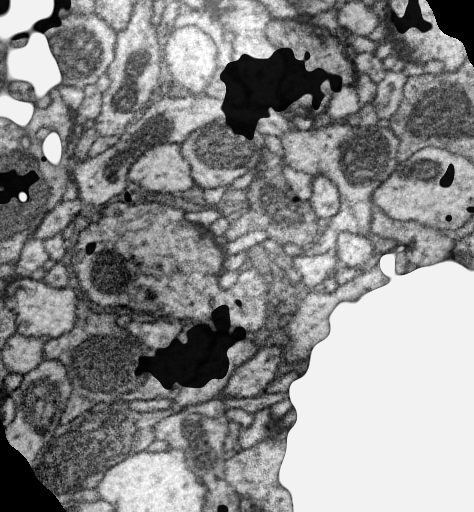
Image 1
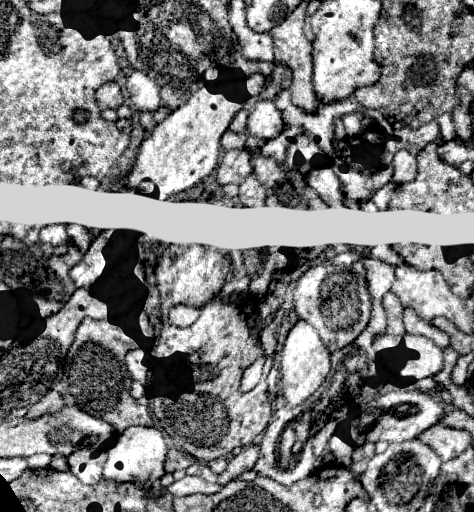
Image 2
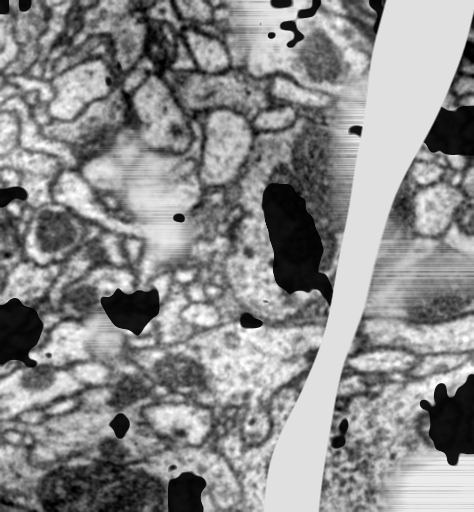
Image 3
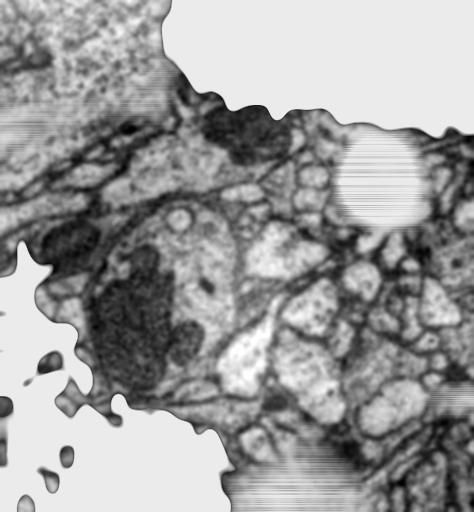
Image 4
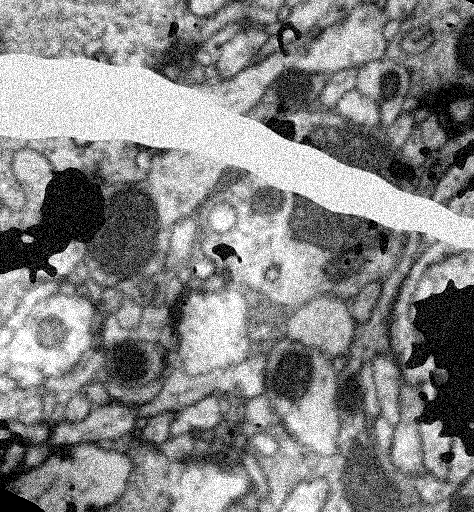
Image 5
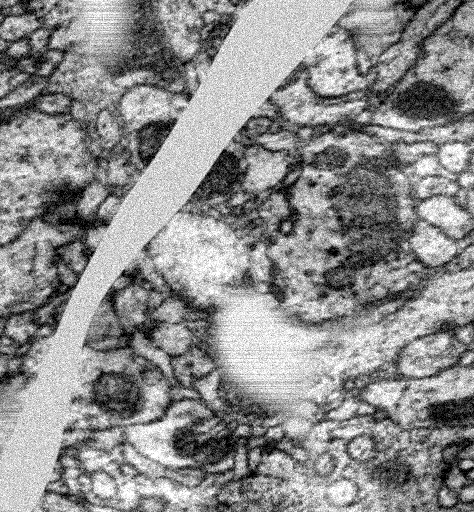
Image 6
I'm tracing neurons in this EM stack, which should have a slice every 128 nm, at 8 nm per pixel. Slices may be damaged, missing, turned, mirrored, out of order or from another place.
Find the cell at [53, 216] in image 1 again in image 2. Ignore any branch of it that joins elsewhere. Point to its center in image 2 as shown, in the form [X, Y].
[244, 460]

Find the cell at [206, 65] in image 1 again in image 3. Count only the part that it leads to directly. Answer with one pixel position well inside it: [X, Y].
[161, 122]

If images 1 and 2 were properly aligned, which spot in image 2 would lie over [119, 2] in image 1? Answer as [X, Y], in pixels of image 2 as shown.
[460, 437]

